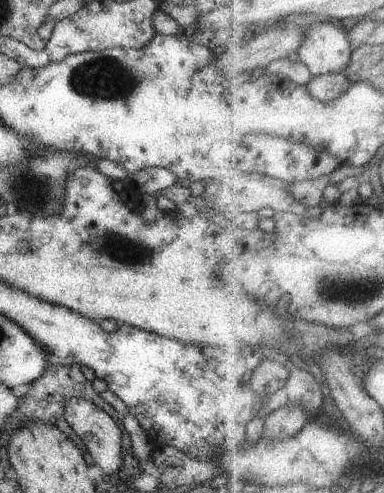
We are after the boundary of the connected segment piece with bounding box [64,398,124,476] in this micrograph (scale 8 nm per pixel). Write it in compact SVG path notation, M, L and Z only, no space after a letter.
M70 398L64 406L64 418L70 428L82 438L89 454L94 459L94 464L102 469L104 475L112 476L120 471L124 464L122 459L122 432L116 422L98 406L86 398Z

